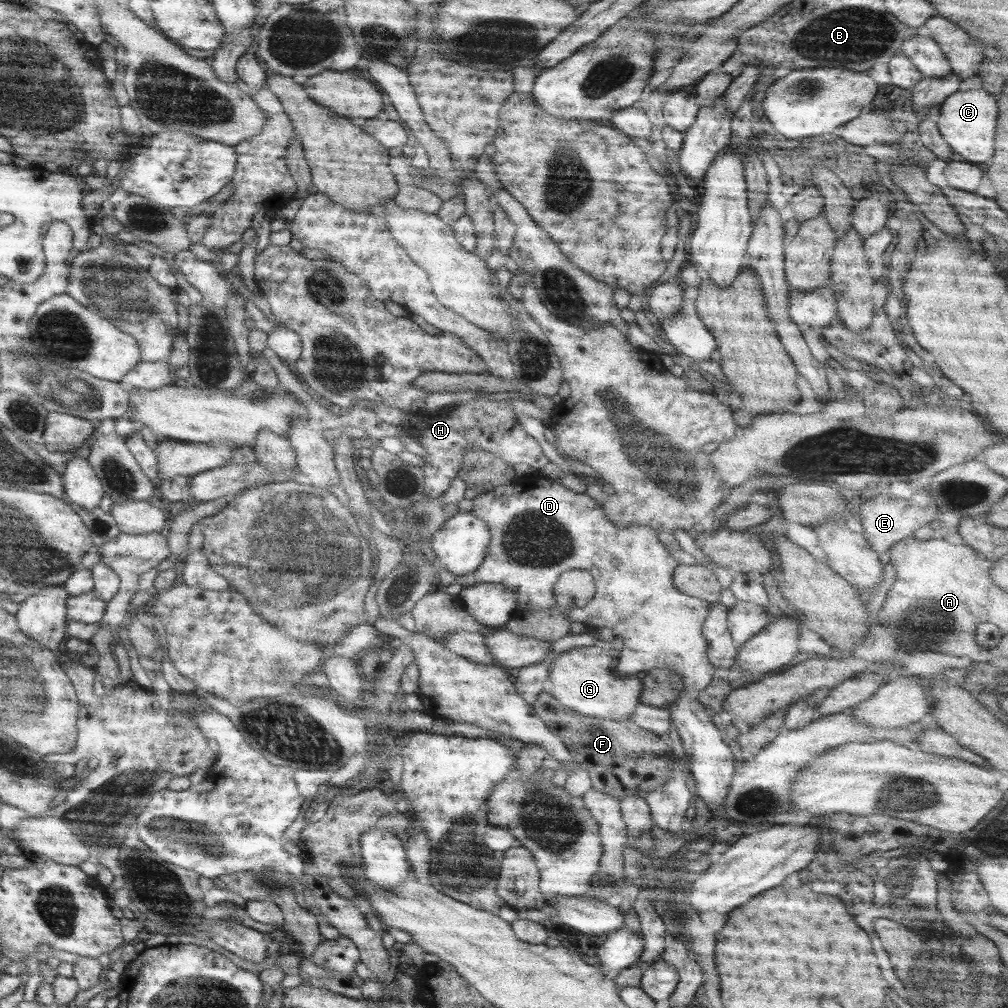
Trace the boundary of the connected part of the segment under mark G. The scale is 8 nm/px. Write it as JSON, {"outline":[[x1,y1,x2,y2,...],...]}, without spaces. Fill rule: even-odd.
{"outline":[[603,644,565,650,552,661,546,689,564,708,578,712,582,716,615,721,629,719,634,709,641,703,642,681,635,676,619,675,614,667,618,660,619,650]]}

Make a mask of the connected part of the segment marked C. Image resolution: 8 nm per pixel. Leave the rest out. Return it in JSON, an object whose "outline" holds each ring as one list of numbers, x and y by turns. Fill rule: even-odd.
{"outline":[[983,88,956,91,948,95,936,111,931,113,942,138,953,152,980,166,985,166,986,160,990,160,990,156,994,154,994,128,997,122,997,98,994,96]]}

